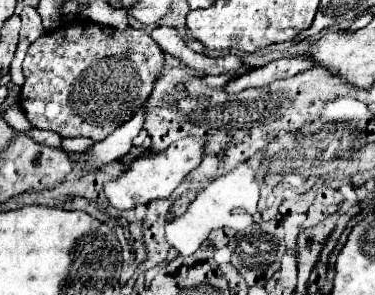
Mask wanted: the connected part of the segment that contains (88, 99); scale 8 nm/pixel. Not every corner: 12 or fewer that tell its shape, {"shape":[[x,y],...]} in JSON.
{"shape":[[83,19],[31,43],[19,105],[101,141],[139,111],[165,53]]}

